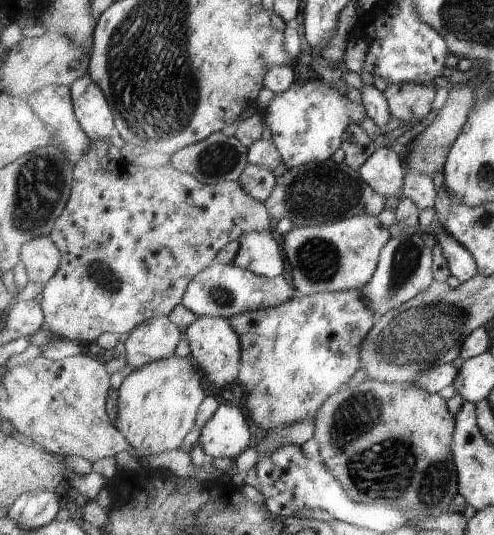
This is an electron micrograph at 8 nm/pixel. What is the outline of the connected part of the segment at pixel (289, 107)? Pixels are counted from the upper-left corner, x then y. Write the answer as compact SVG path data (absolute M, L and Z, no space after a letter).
M321 78L297 81L289 91L275 95L264 113L271 140L280 150L287 169L328 161L335 151L342 149L344 134L348 132L349 125L361 125L361 121L368 115L363 103L349 101Z

